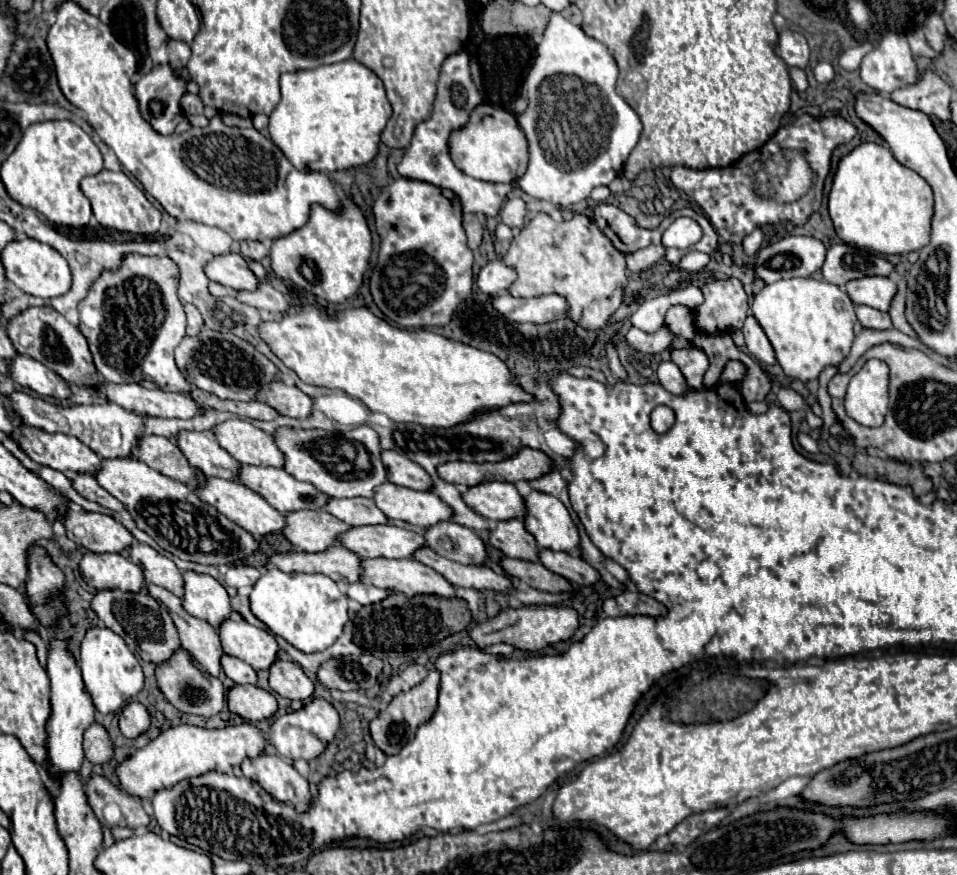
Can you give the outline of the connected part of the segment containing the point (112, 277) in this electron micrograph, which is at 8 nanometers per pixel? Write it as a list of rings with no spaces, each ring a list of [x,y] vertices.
[[[132,254],[124,258],[122,268],[118,272],[104,272],[92,286],[88,296],[78,304],[80,312],[80,332],[88,340],[96,372],[100,372],[106,380],[118,384],[130,384],[136,380],[152,380],[162,388],[172,392],[188,392],[192,384],[182,376],[174,362],[174,348],[184,338],[186,314],[182,310],[182,302],[176,294],[176,276],[178,268],[170,258],[154,258],[154,256],[138,256]]]

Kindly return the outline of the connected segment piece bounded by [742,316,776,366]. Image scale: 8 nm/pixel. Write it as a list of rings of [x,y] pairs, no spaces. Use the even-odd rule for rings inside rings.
[[[748,316],[748,318],[746,318],[742,332],[744,332],[744,338],[746,338],[748,350],[750,350],[750,354],[752,354],[756,360],[760,360],[760,362],[766,364],[766,366],[770,366],[770,364],[776,362],[776,358],[774,358],[774,348],[772,348],[768,336],[764,334],[762,326],[758,324],[758,320],[756,320],[754,316]]]

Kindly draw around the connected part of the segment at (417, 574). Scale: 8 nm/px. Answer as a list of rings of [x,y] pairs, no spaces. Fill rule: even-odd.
[[[362,558],[360,562],[364,580],[378,588],[390,588],[394,592],[402,592],[408,598],[416,594],[436,594],[442,598],[456,596],[452,584],[444,580],[440,574],[432,572],[432,568],[412,560],[392,560],[392,558]]]

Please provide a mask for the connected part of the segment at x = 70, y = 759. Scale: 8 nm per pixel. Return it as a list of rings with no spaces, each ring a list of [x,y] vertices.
[[[54,640],[48,652],[48,678],[50,678],[50,718],[46,724],[46,764],[44,770],[50,776],[54,788],[60,786],[60,774],[78,772],[84,760],[82,752],[82,734],[88,726],[94,724],[94,704],[84,690],[80,668],[72,658],[68,646],[62,640]]]

